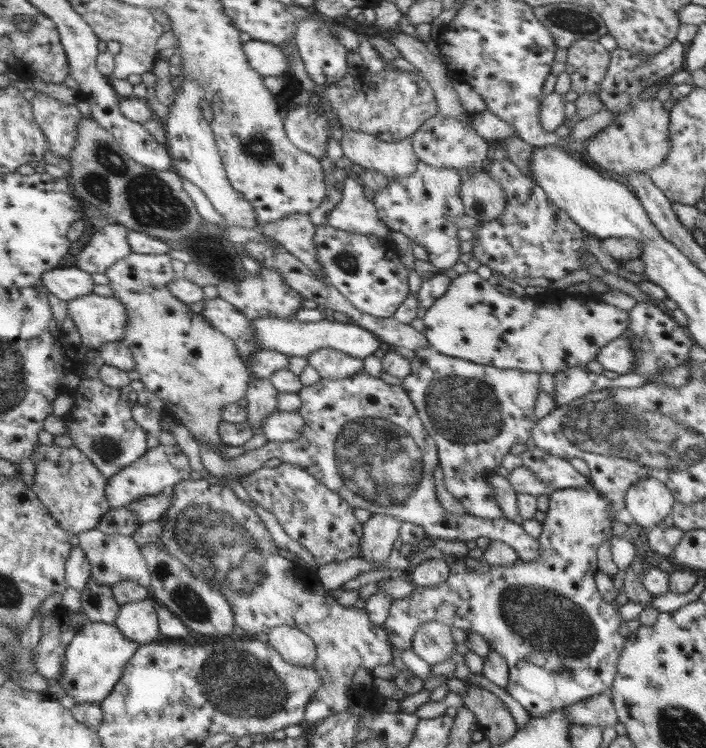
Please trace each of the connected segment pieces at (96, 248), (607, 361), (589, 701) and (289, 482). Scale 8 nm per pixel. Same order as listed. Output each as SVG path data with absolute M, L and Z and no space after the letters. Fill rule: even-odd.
M120 223L106 226L83 248L77 258L77 266L92 274L108 272L116 263L132 255L130 232L127 226L120 226Z
M627 333L600 348L595 358L604 369L612 370L620 375L630 372L636 359L633 344L629 342Z
M593 694L583 701L564 707L567 717L573 724L598 726L598 728L614 727L619 722L612 697L607 694Z
M282 463L277 468L263 467L243 478L241 482L253 501L271 511L286 533L313 553L318 566L363 556L364 524L358 520L358 516L354 512L355 507L344 500L338 492L331 490L324 482L310 474L308 470L304 470L302 466Z

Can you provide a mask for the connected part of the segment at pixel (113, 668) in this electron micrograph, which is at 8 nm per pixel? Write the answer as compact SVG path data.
M87 622L69 646L67 668L58 682L77 703L102 705L123 680L127 665L140 647L141 644L128 638L117 624Z

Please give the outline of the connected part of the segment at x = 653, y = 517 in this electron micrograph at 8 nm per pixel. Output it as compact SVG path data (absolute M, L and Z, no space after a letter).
M646 478L638 480L628 489L624 502L632 524L646 532L652 526L663 524L664 519L671 514L675 499L662 482Z

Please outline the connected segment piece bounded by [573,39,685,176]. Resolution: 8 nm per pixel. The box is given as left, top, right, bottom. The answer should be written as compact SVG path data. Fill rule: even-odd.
M674 40L670 46L664 48L660 54L638 58L628 52L616 48L609 52L610 64L600 83L597 94L606 111L616 115L614 122L604 130L593 134L589 139L573 141L573 147L578 154L582 154L584 161L599 168L604 168L610 174L627 176L629 172L648 173L662 164L671 149L670 112L664 109L662 102L656 96L646 100L641 94L649 87L659 84L668 76L678 72L684 64L683 45Z

